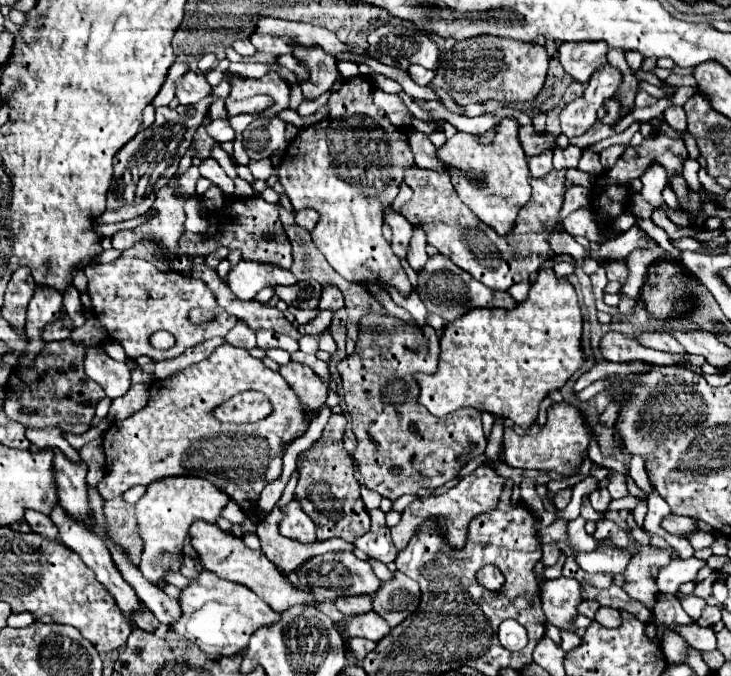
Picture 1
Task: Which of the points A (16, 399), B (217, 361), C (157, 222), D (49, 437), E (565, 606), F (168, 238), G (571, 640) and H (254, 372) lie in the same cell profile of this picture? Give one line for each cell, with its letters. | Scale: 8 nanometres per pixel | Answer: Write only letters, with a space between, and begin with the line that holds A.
A
B H
C F
D
E
G

